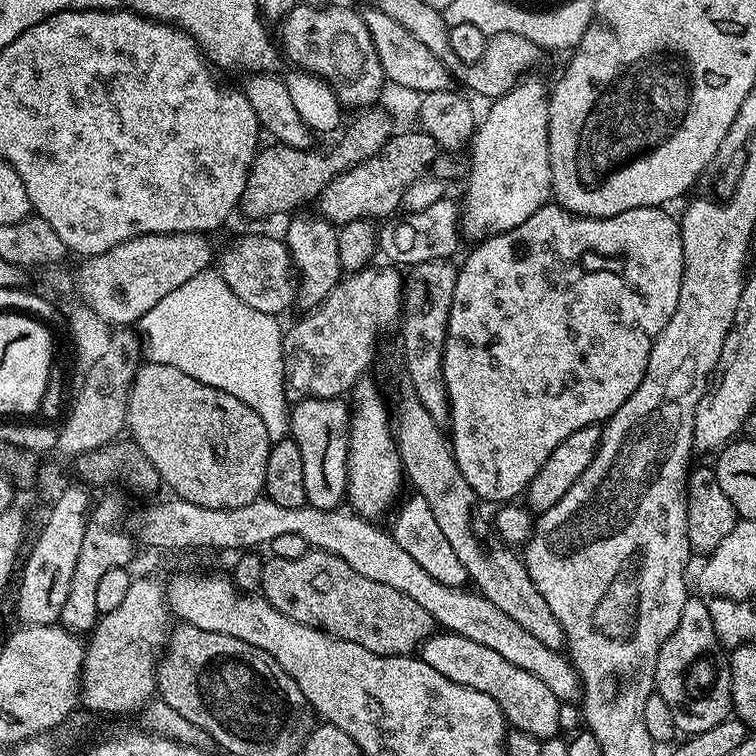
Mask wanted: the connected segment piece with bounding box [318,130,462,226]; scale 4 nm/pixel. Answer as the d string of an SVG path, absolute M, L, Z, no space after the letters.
M423 130L416 132L397 131L384 145L377 156L369 156L361 164L356 164L336 176L320 191L318 197L319 215L323 216L329 224L339 226L355 220L372 220L388 218L401 211L406 190L414 186L419 180L436 179L443 182L461 179L460 160L457 153L440 147L430 134Z

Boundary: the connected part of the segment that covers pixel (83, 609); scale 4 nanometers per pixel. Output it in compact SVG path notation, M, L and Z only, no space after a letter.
M108 496L105 500L95 501L94 507L90 512L90 523L86 534L82 538L82 550L78 550L78 562L74 565L74 578L70 578L70 591L66 594L66 602L62 605L62 614L58 621L61 628L68 629L69 632L77 634L91 633L95 628L98 617L101 615L98 606L94 606L94 589L97 588L102 574L106 574L106 570L114 570L115 568L128 568L132 560L132 544L134 540L131 535L123 527L122 521L125 519L124 500L120 496Z

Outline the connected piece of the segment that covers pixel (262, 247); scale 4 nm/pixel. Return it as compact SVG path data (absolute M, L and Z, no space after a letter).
M244 236L236 240L224 253L219 253L218 273L227 286L248 306L264 314L279 317L283 308L296 304L297 277L292 256L283 239L272 236Z

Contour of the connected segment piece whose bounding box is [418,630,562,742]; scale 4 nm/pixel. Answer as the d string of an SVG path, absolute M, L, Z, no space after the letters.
M436 630L424 640L418 654L428 666L434 666L438 674L446 674L450 682L490 694L513 729L532 735L541 742L555 737L561 731L562 701L554 694L554 690L550 690L542 678L514 666L514 662L506 662L506 658L490 650L490 646L482 646L482 642L470 642L470 638L462 638L453 632Z

